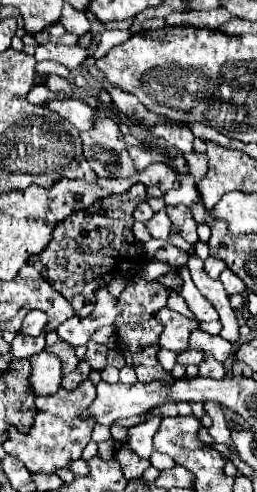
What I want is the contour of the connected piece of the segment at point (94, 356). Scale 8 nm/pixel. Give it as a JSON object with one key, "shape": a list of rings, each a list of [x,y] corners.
{"shape":[[[88,342],[88,352],[84,356],[84,360],[90,364],[92,370],[104,370],[106,368],[106,352],[108,348],[96,342]]]}

